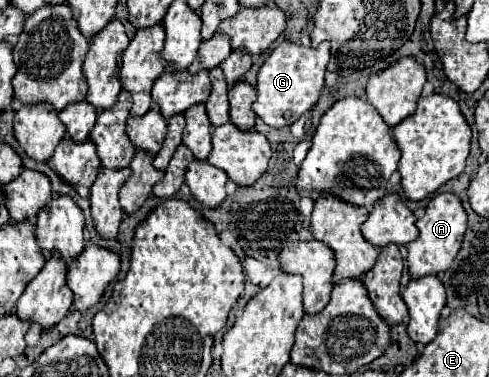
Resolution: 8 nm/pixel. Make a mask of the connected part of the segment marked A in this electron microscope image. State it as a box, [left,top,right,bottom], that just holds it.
[405,193,467,279]

